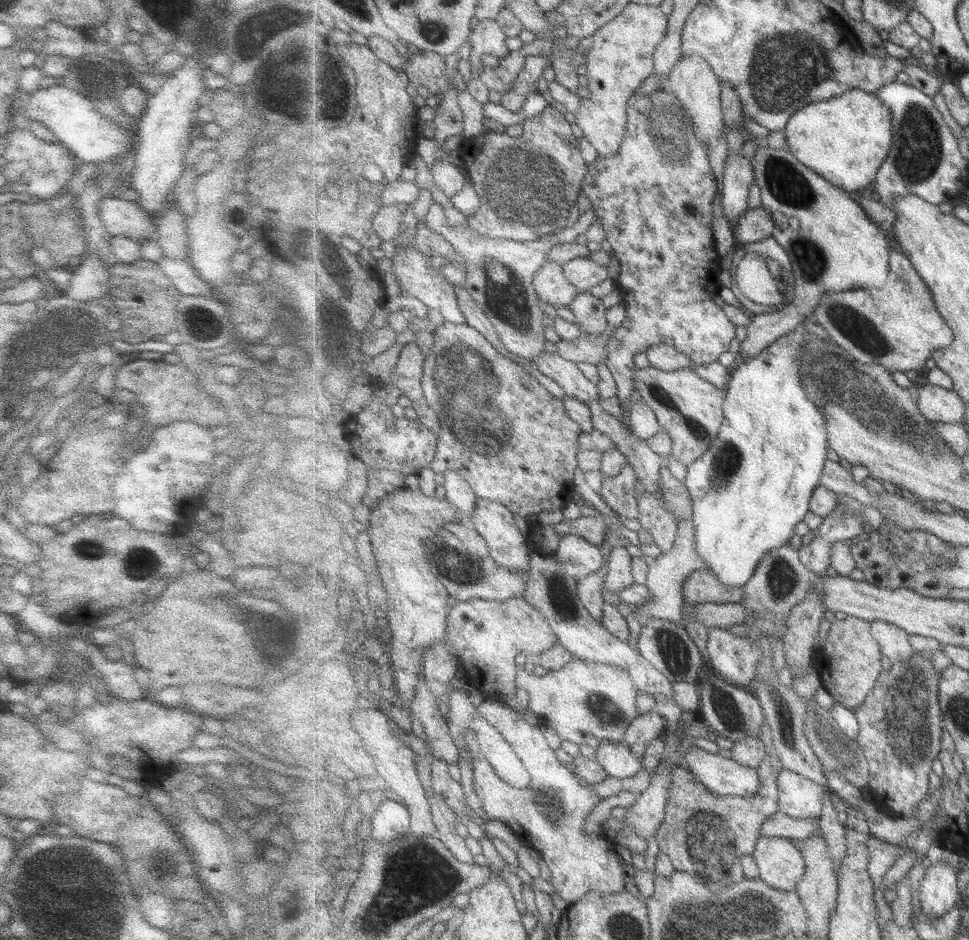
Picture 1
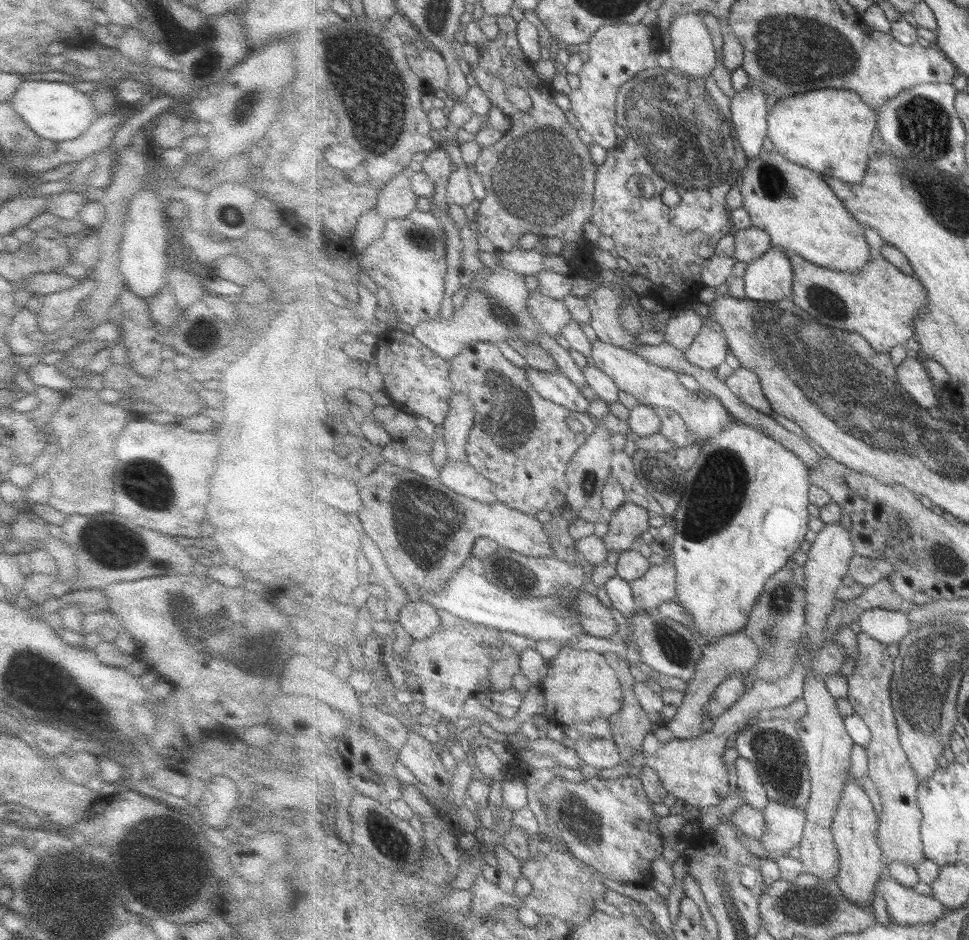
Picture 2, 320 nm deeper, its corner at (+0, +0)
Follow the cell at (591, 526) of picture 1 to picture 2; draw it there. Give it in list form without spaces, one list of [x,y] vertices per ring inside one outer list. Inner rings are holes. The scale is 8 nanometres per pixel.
[[[626,502],[617,512],[606,514],[608,532],[602,537],[607,550],[619,554],[636,548],[637,540],[649,530],[649,510]]]

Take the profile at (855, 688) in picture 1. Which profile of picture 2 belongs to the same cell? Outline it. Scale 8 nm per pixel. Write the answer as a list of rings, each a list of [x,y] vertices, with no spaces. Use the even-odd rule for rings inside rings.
[[[859,633],[858,645],[860,656],[856,659],[857,665],[853,673],[848,677],[847,700],[871,729],[871,742],[866,746],[869,760],[868,778],[875,783],[883,805],[878,826],[878,843],[882,847],[882,855],[885,856],[885,866],[892,862],[902,862],[916,867],[926,859],[922,839],[923,811],[918,801],[921,782],[900,741],[900,728],[895,716],[891,695],[896,657],[889,654],[886,644],[867,633]]]

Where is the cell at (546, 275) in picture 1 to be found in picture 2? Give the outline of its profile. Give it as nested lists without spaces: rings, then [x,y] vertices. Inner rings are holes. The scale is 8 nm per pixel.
[[[538,289],[531,292],[527,299],[527,308],[540,327],[542,332],[554,339],[562,335],[562,330],[574,319],[564,299],[557,300],[545,296]]]

